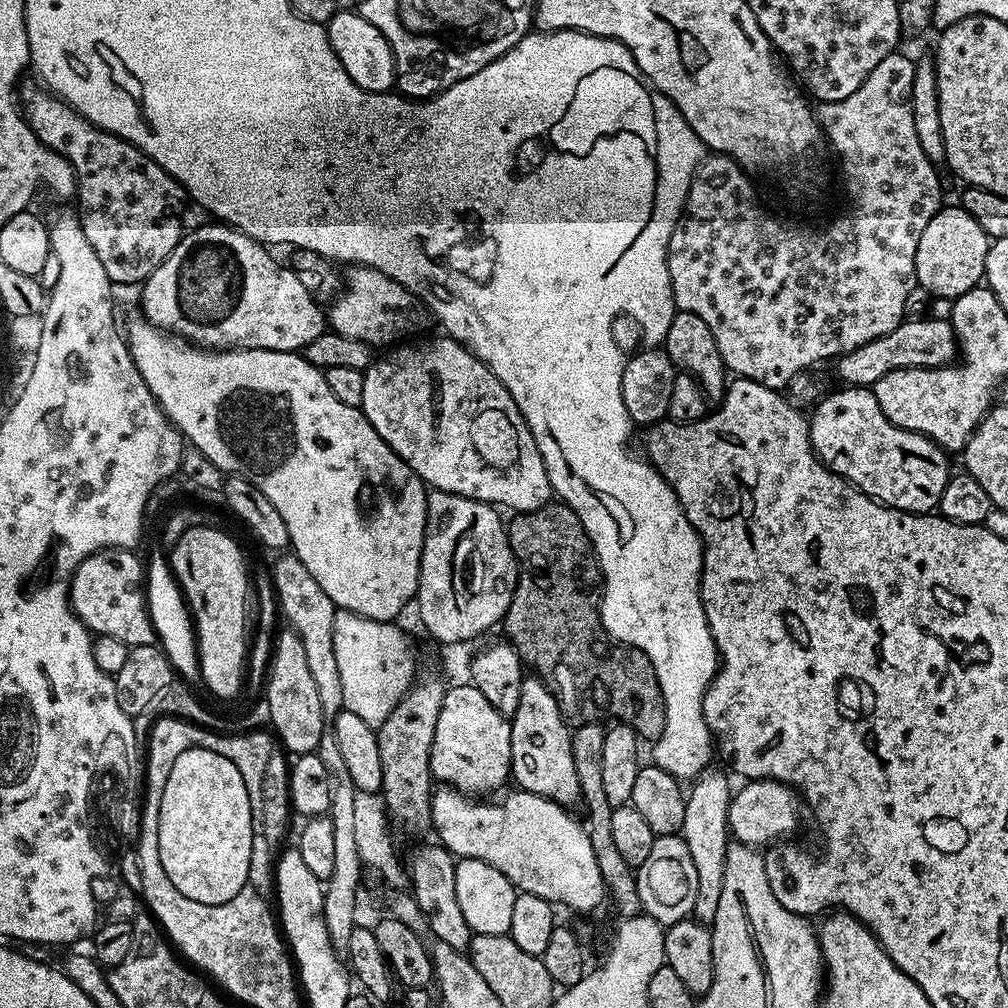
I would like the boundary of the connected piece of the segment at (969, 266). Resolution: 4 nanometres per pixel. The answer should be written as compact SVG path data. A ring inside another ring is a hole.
M959 206L941 207L939 212L930 218L922 238L918 238L916 255L916 283L922 289L933 292L936 296L955 298L966 294L966 290L977 287L984 280L984 267L990 237Z

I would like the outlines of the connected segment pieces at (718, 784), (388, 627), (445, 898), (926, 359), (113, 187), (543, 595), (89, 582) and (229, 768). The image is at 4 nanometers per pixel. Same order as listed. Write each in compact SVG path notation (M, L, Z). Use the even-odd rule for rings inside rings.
M705 770L691 781L686 796L686 818L682 822L682 835L694 858L694 870L698 870L698 894L694 898L692 916L700 924L709 926L718 914L718 898L722 898L722 878L726 866L726 850L730 843L728 804L733 793L728 792L728 780L720 772Z
M337 611L333 626L334 656L342 678L343 711L358 714L362 722L379 726L406 694L418 675L416 652L399 623L368 620L353 612Z
M433 842L420 848L412 856L412 888L410 895L418 902L422 914L428 923L428 931L433 936L442 938L449 946L459 950L467 949L474 935L472 928L462 914L462 906L458 906L458 890L454 890L454 874L456 860L447 848Z
M920 316L917 320L905 318L900 321L890 334L882 334L882 338L874 338L866 346L848 352L845 356L835 357L836 376L848 386L873 386L894 370L907 368L938 369L951 365L958 356L956 332L952 328L951 319L939 320L936 316Z
M39 83L26 84L18 92L22 101L22 115L46 147L62 154L62 158L70 162L76 175L75 199L80 200L80 225L86 230L90 246L94 246L94 254L98 254L98 259L101 260L102 267L113 285L143 285L148 275L158 266L162 266L170 250L178 246L186 231L185 225L180 225L180 219L184 216L184 200L186 201L183 186L170 174L166 174L166 170L162 170L162 166L158 166L158 162L154 162L140 148L126 142L121 136L115 136L94 126L82 114L75 112L68 103L53 96Z
M563 502L544 504L533 512L521 511L507 525L508 541L516 556L518 583L512 595L512 607L504 615L502 629L507 643L515 646L524 666L533 664L535 675L554 694L558 710L569 725L595 724L607 721L607 716L616 722L639 725L643 718L644 704L640 701L640 692L647 688L658 689L658 678L650 658L636 648L621 646L613 642L608 631L602 626L600 617L600 598L602 595L602 577L600 562L596 559L596 550L588 540L584 523L574 514L574 510ZM520 632L529 632L520 640Z
M104 548L90 554L76 568L70 585L72 608L88 631L96 636L122 638L129 646L158 640L146 599L146 568L136 554L126 548Z
M191 748L178 754L178 758L174 758L174 766L170 766L168 771L166 790L162 790L158 838L162 870L166 870L170 882L174 882L186 898L194 898L194 902L230 902L230 898L248 884L249 839L248 795L246 782L240 780L238 766L214 750Z

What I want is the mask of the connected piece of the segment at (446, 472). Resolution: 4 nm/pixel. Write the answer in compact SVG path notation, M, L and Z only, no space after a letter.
M420 338L415 342L401 343L399 346L385 351L388 353L381 360L380 357L373 359L372 363L363 369L364 382L362 384L360 408L364 416L374 426L374 430L378 430L378 434L386 443L416 471L416 475L424 481L429 489L437 492L453 492L459 496L481 500L483 504L499 506L501 509L516 507L516 509L519 509L521 507L521 505L519 506L520 480L525 480L526 483L532 484L533 490L540 492L548 488L548 475L546 474L546 466L542 462L542 454L536 445L536 438L530 434L530 430L526 426L526 422L522 418L514 398L508 393L506 386L502 386L502 382L498 382L496 375L478 359L476 353L465 348L463 344L451 338L443 338L444 340L424 339L428 338Z

